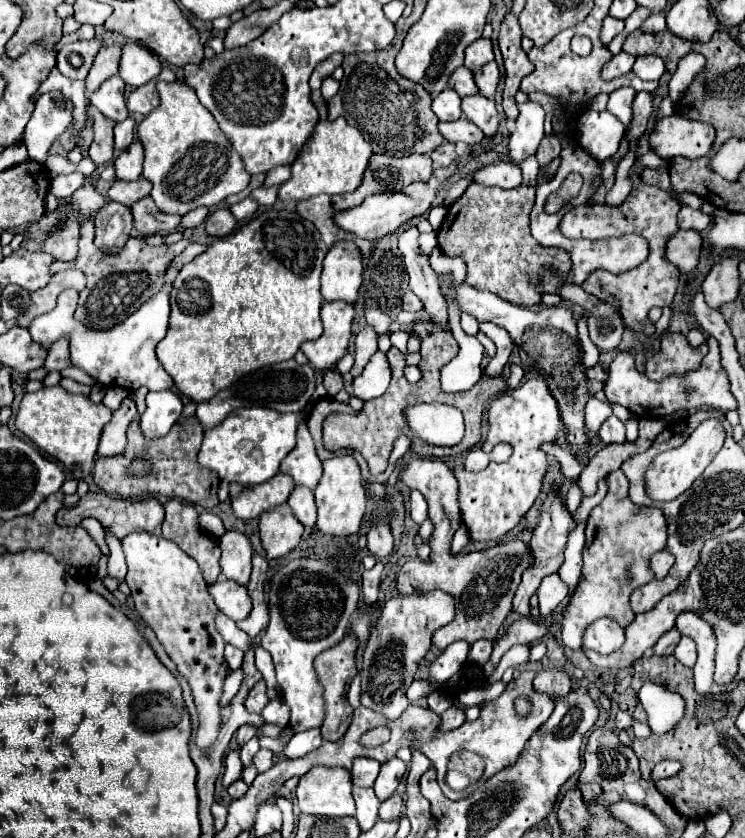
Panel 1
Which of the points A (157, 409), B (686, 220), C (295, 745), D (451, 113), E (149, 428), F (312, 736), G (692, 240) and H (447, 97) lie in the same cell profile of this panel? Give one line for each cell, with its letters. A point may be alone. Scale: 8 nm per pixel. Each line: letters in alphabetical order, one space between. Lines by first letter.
A E
B
C F
D H
G

